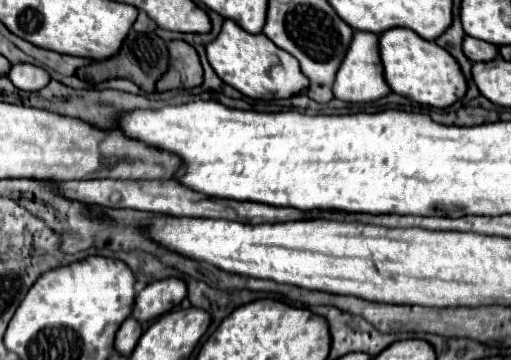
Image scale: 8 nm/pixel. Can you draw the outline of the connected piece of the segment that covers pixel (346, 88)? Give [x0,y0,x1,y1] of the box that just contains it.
[333,32,391,102]

